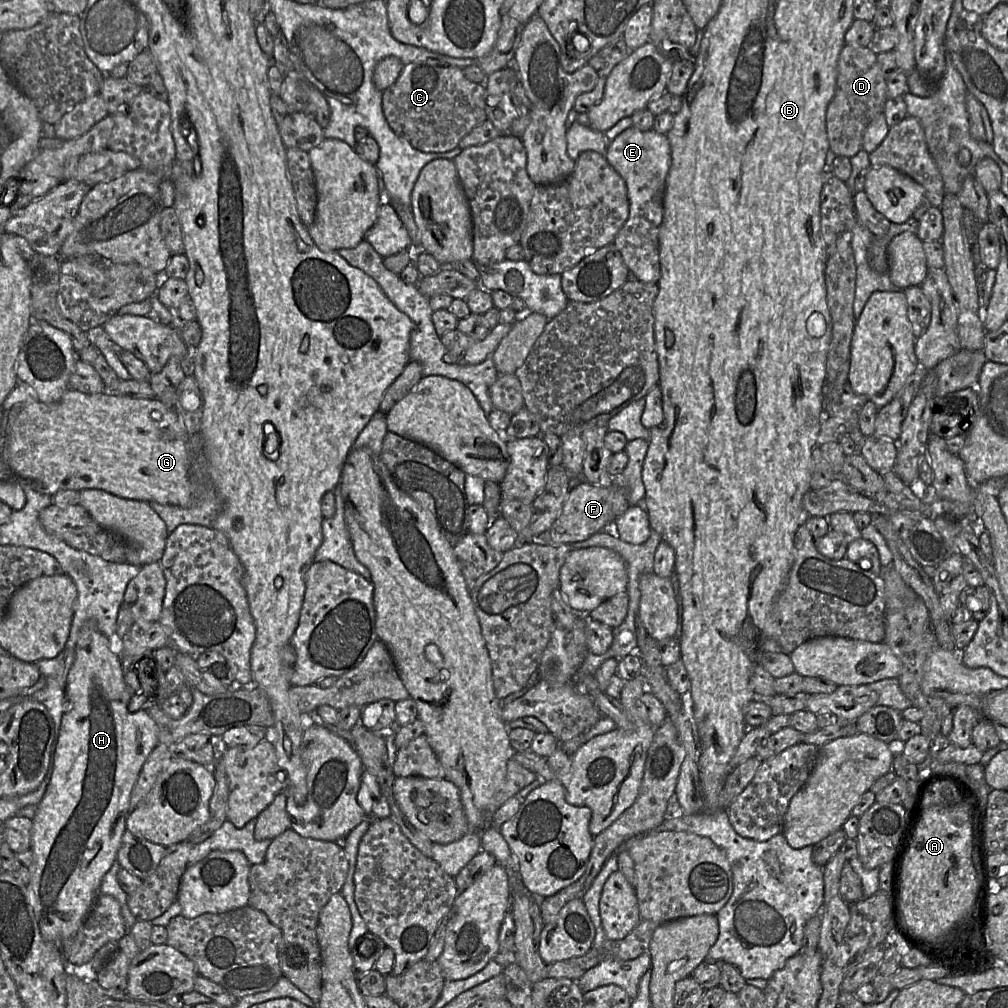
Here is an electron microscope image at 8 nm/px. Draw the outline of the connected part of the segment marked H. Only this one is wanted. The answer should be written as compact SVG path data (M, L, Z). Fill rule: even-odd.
M86 625L81 629L76 645L75 659L69 670L65 689L64 712L55 745L54 765L50 782L45 794L36 806L32 818L31 848L33 864L30 871L30 881L27 884L30 896L30 904L37 919L40 933L44 940L55 945L60 951L64 941L72 938L82 926L86 916L90 912L100 891L100 884L105 873L116 860L121 838L126 830L126 818L129 811L131 792L138 775L151 752L159 745L158 729L154 721L146 711L141 710L140 701L135 700L131 704L132 697L136 698L134 690L128 688L125 675L122 671L121 660L117 654L115 645L98 631L94 625Z

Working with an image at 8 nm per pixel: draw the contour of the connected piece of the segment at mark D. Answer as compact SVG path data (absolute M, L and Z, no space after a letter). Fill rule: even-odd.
M845 44L839 54L835 94L826 111L826 129L830 150L836 155L851 158L863 150L863 136L869 124L884 113L888 100L886 79L880 71L877 56L869 47L854 47Z

